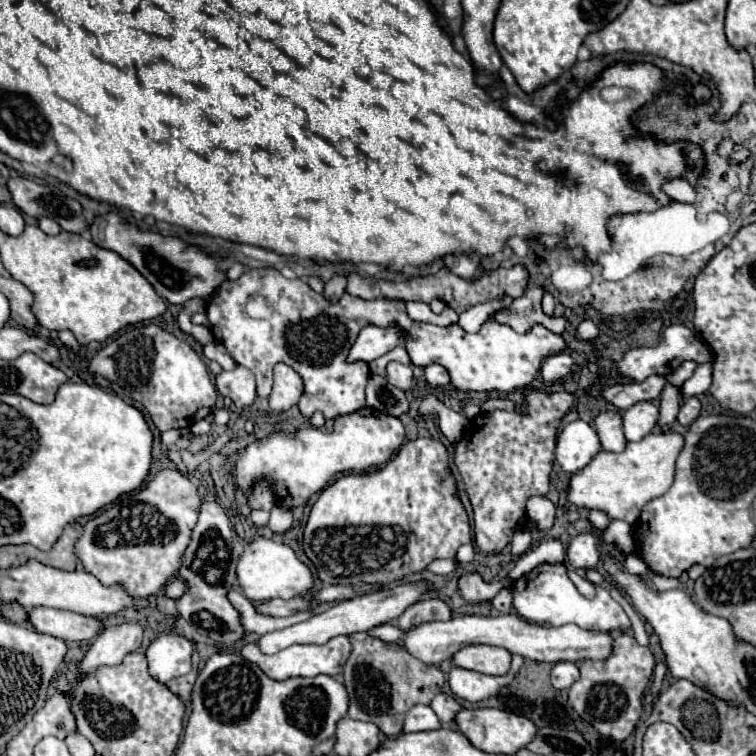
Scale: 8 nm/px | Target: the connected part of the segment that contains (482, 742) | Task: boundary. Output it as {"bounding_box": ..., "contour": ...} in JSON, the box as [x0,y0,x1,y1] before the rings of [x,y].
{"bounding_box":[455,708,537,754],"contour":[[[463,708],[457,714],[455,722],[475,748],[483,752],[491,752],[491,754],[515,754],[521,748],[525,748],[525,744],[529,744],[529,740],[533,740],[533,736],[537,734],[537,726],[529,718],[513,714],[513,712],[497,710],[497,708],[479,708],[479,710]]]}

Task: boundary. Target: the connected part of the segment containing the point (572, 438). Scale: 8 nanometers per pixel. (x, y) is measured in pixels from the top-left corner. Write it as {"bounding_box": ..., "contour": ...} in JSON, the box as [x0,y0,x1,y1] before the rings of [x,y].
{"bounding_box":[555,420,601,472],"contour":[[[575,420],[563,428],[557,438],[555,458],[565,472],[577,472],[585,468],[593,456],[601,450],[601,442],[591,424]]]}

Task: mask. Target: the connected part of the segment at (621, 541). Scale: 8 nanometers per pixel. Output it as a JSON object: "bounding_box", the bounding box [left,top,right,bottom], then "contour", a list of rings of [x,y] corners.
{"bounding_box":[603,520,635,555],"contour":[[[613,520],[603,533],[605,542],[614,542],[628,555],[635,551],[633,527],[623,520]]]}

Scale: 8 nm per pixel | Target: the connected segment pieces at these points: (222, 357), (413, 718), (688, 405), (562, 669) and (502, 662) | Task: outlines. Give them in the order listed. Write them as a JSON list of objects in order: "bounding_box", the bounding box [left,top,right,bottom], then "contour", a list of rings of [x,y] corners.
[{"bounding_box":[203,342,237,370],"contour":[[[211,342],[211,344],[203,346],[203,356],[209,358],[209,360],[219,362],[223,370],[233,370],[237,366],[235,360],[229,356],[229,352],[225,350],[225,346],[221,342]]]},{"bounding_box":[403,704,441,732],"contour":[[[423,704],[413,706],[407,712],[405,724],[403,724],[403,732],[425,732],[425,730],[437,730],[437,728],[441,728],[437,714]]]},{"bounding_box":[677,398,701,426],"contour":[[[687,398],[683,404],[681,404],[681,410],[677,414],[677,422],[681,426],[689,426],[697,416],[699,416],[699,410],[701,410],[701,402],[697,398]]]},{"bounding_box":[551,662,579,688],"contour":[[[557,662],[551,670],[551,684],[555,688],[569,688],[579,678],[579,668],[573,662]]]},{"bounding_box":[453,644,511,676],"contour":[[[483,644],[465,646],[453,656],[453,664],[489,676],[503,676],[511,668],[511,654],[505,652],[505,648],[493,648]]]}]

